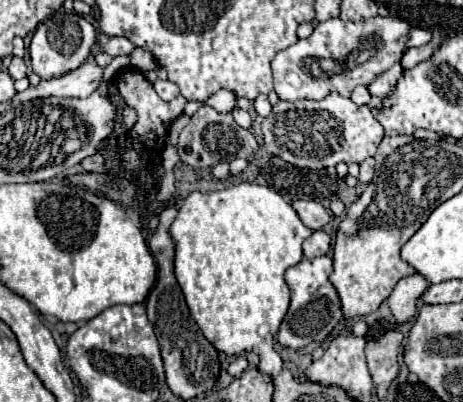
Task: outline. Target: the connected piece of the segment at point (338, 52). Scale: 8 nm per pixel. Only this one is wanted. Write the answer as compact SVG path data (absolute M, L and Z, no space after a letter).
M375 16L375 18L363 20L363 22L343 22L341 18L331 18L327 22L321 22L315 26L315 30L309 38L297 40L289 48L277 52L275 58L271 60L275 92L277 92L279 100L289 100L289 102L295 102L301 98L321 100L331 92L339 92L341 96L351 96L355 86L359 86L359 84L367 86L375 76L379 76L381 72L391 68L403 56L407 32L409 32L409 24L403 20L397 20L393 16L389 16L389 18Z

